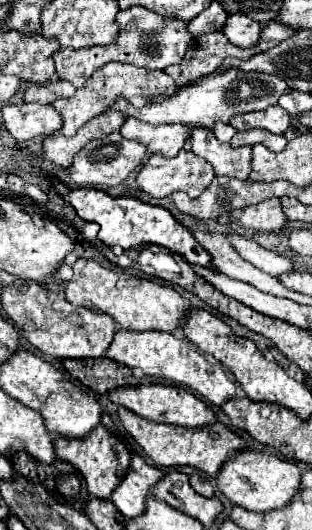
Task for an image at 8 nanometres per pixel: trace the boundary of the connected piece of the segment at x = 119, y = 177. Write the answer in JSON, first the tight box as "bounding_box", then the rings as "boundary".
{"bounding_box":[69,131,147,189],"boundary":[[[119,131],[91,141],[83,151],[79,151],[73,159],[73,165],[69,167],[71,173],[71,187],[95,187],[95,189],[105,189],[119,185],[125,181],[125,177],[135,171],[147,157],[147,147],[139,141],[125,139]]]}

